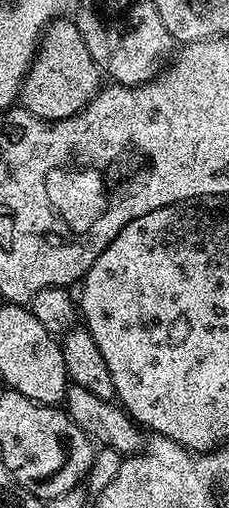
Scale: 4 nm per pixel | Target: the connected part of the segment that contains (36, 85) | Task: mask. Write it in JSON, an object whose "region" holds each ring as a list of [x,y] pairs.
{"region":[[[70,17],[52,18],[43,27],[39,49],[19,88],[18,105],[46,122],[72,118],[86,108],[101,89],[101,71],[85,44],[85,36],[76,28]]]}

